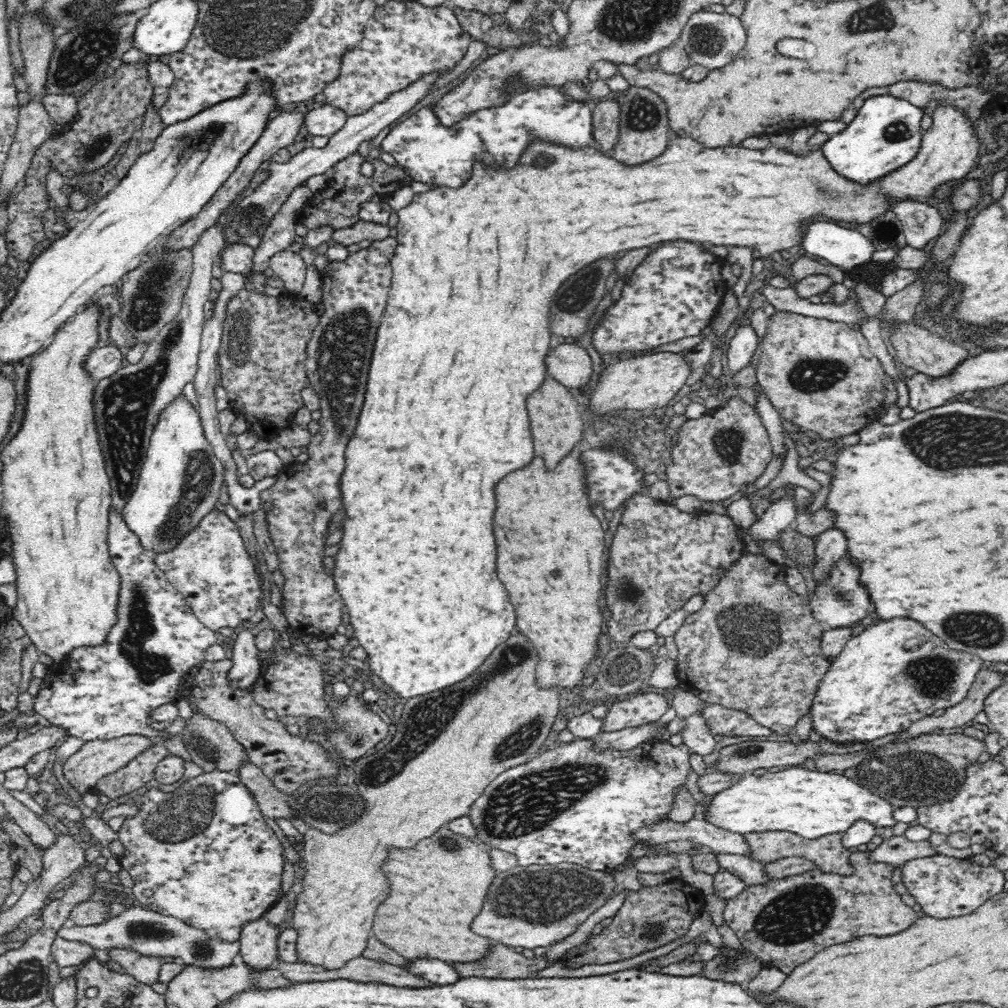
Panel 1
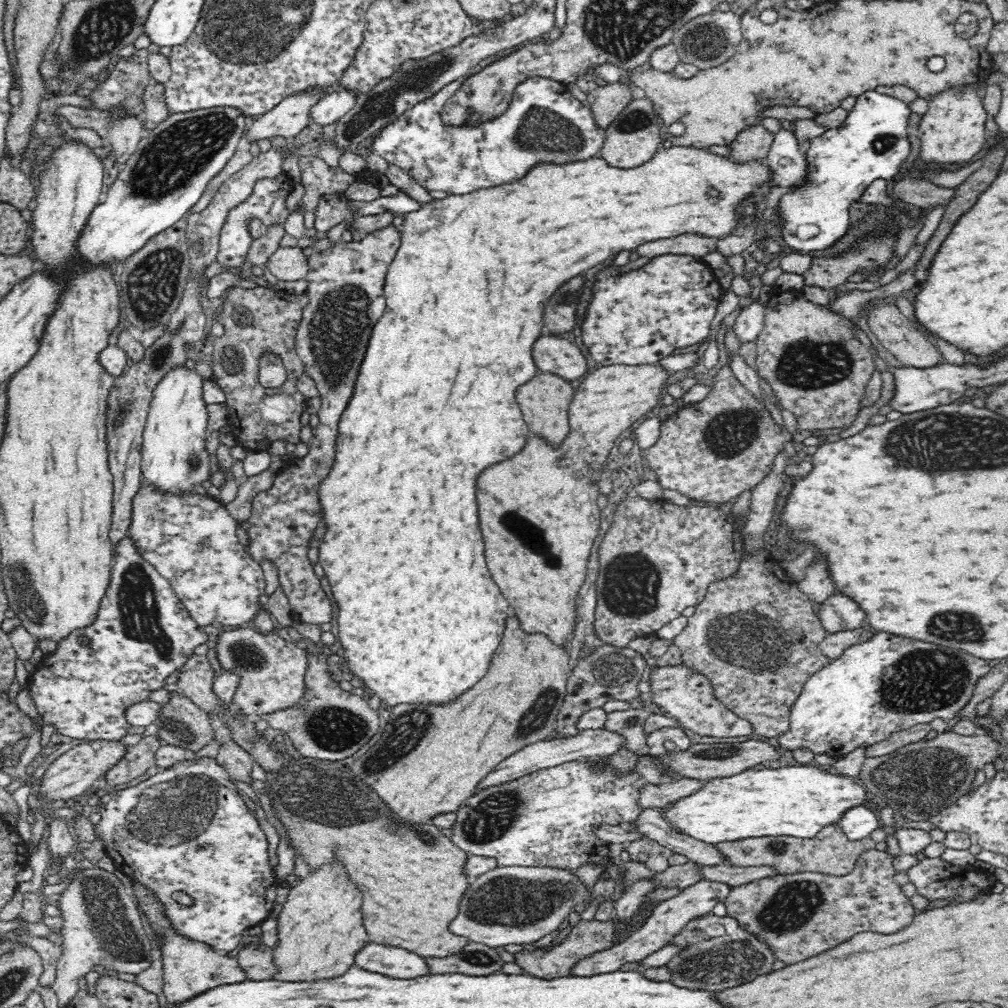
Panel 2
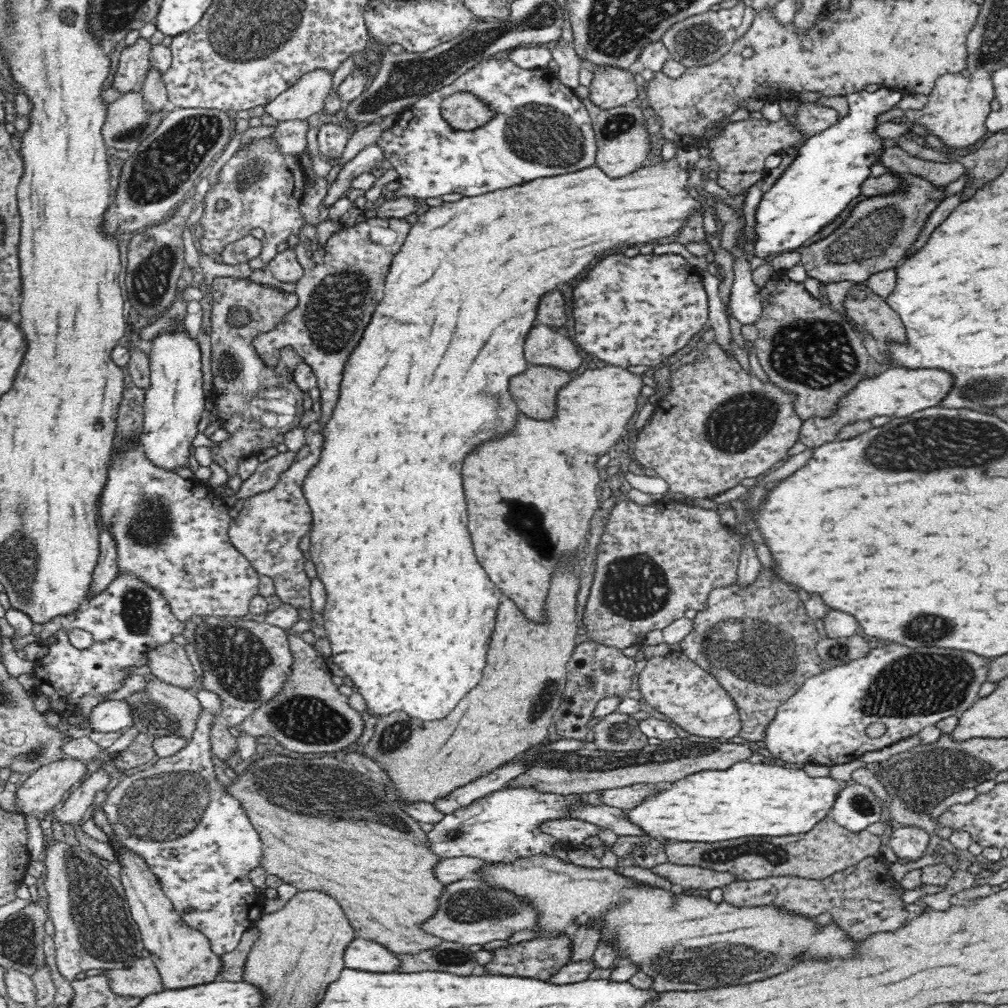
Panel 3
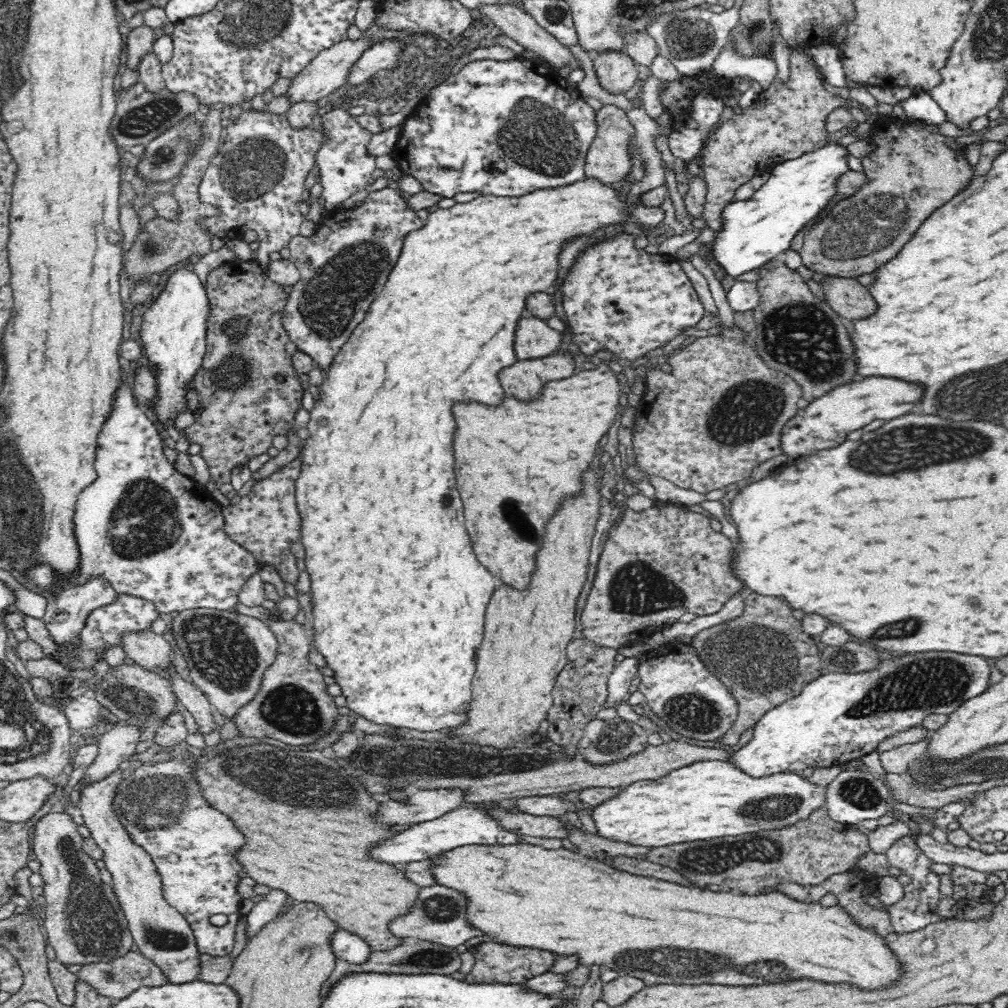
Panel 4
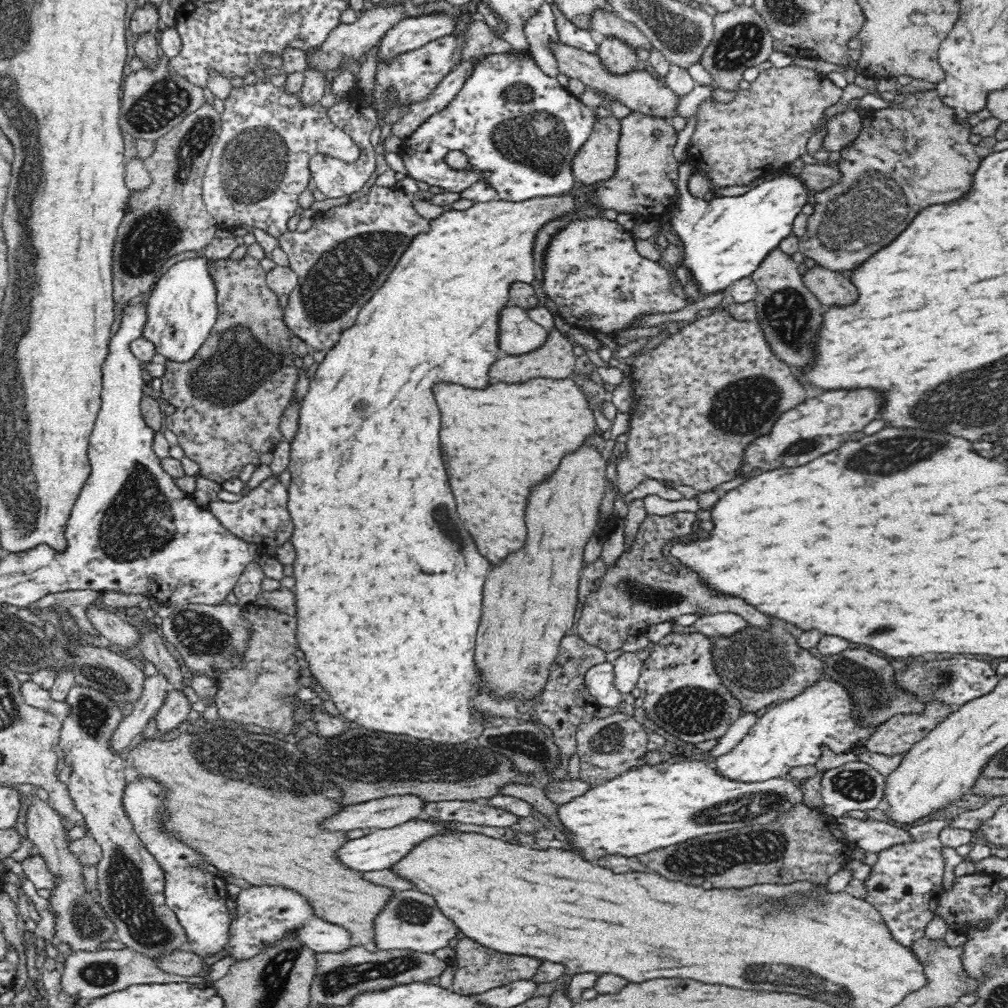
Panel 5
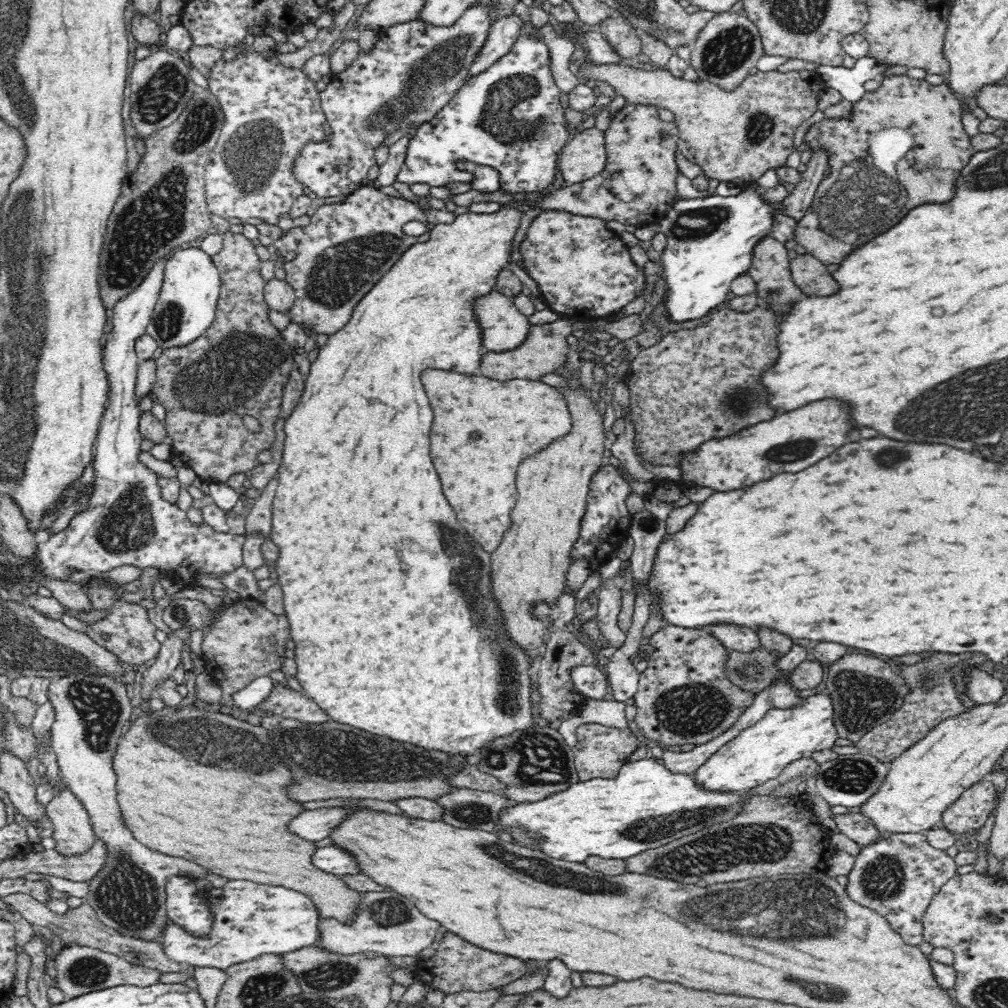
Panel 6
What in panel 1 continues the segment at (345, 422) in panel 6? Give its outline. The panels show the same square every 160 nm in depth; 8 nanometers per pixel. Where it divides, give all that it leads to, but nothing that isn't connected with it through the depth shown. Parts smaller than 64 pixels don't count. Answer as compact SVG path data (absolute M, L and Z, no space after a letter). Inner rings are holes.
M944 101L944 105L937 106L931 112L931 126L923 132L922 140L920 142L920 150L914 158L892 171L892 174L886 175L886 178L880 179L880 188L878 188L878 180L876 182L872 181L872 184L866 184L866 186L860 186L856 182L848 182L846 178L838 176L834 169L830 168L830 163L824 157L821 148L812 148L816 152L812 152L810 156L794 156L790 152L784 152L784 150L778 150L778 148L766 148L766 150L750 150L750 148L742 148L742 146L730 146L730 148L706 148L701 144L698 144L694 139L688 137L676 137L673 139L672 144L664 150L660 156L656 157L656 160L650 160L646 164L626 166L622 163L619 163L616 159L608 156L602 155L600 152L594 150L593 147L584 147L576 150L572 150L564 145L556 145L556 143L550 142L532 142L526 150L524 150L524 156L520 156L520 162L514 170L486 170L484 166L480 163L474 165L474 172L472 172L472 178L466 181L466 184L462 188L446 188L446 187L433 187L432 192L428 194L422 194L420 196L414 196L414 200L410 201L408 206L401 208L397 212L398 217L400 218L397 224L397 248L394 256L391 259L392 269L392 278L390 280L390 292L388 292L387 305L382 316L380 326L376 330L376 338L374 342L374 348L372 352L372 358L370 362L370 368L368 370L368 380L366 382L366 392L364 392L364 402L362 402L362 408L360 408L360 414L358 414L358 420L356 420L356 428L354 432L350 434L348 438L348 444L346 444L346 450L344 450L345 461L344 461L344 472L340 476L340 509L344 509L345 518L343 520L342 526L344 526L344 536L340 540L340 550L338 554L334 556L334 562L332 565L332 578L334 579L334 586L338 591L338 594L341 596L341 599L346 604L348 608L349 622L352 626L353 640L364 648L366 652L366 658L364 662L368 664L370 673L376 675L379 679L384 681L386 685L386 690L390 695L395 694L402 700L408 700L410 698L416 698L418 696L426 696L430 692L436 692L440 688L448 688L456 682L462 682L464 678L468 678L472 672L476 672L480 668L480 664L488 658L488 654L502 642L508 640L512 628L516 626L516 612L514 608L510 606L510 600L508 600L508 592L504 590L502 582L498 580L498 574L496 574L496 546L494 546L494 532L492 532L492 514L496 510L496 500L494 500L494 484L504 478L510 470L516 470L516 468L522 468L526 466L532 458L534 458L534 442L532 442L532 432L530 432L530 422L528 422L528 412L526 412L526 396L532 394L546 378L546 365L544 365L544 356L546 352L550 350L550 300L552 296L556 294L556 290L560 288L560 284L564 284L574 272L578 272L580 268L600 260L600 258L606 258L610 254L616 254L620 250L632 250L632 248L642 248L642 246L650 246L650 244L656 244L656 242L664 242L664 240L688 240L691 243L709 243L712 245L723 245L723 246L746 246L756 248L758 252L762 254L763 257L770 256L772 252L780 251L785 255L785 250L789 250L792 247L797 247L802 242L802 224L804 220L812 220L814 216L822 216L822 218L828 218L828 220L836 220L836 222L870 222L872 218L876 218L878 214L884 214L884 210L888 208L886 206L886 198L890 200L903 200L903 199L913 199L919 198L920 200L932 198L932 193L940 184L944 182L950 182L950 180L960 180L964 178L970 168L973 169L978 161L977 154L980 148L981 139L974 130L974 121L968 118L968 115L963 111L959 110L957 106L949 104ZM540 154L550 154L554 156L554 164L542 164L542 156Z

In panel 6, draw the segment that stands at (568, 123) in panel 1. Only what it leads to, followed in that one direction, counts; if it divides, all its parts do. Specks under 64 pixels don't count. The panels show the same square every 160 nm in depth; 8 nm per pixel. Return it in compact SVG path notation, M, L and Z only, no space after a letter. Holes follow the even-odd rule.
M526 32L522 33L518 40L513 44L510 52L506 56L502 56L490 64L484 72L476 74L476 76L468 78L468 80L454 93L452 100L442 109L430 122L422 123L414 128L412 134L409 136L407 155L400 169L400 172L396 174L394 181L412 185L416 183L426 183L431 187L447 186L451 183L463 182L472 183L475 176L467 170L460 170L457 167L458 163L474 163L480 166L491 166L500 173L500 185L501 188L506 190L506 193L510 195L526 195L530 192L540 192L553 183L556 174L558 174L558 154L564 144L568 143L568 128L567 121L564 118L564 110L560 107L560 91L555 89L553 74L551 69L551 54L548 45L543 41L543 38L539 36L531 36Z

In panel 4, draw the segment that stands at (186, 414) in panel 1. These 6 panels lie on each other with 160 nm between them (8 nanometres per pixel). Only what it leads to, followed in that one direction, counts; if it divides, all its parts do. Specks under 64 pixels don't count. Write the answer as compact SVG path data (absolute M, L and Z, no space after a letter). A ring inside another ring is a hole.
M189 267L177 269L170 274L160 294L156 296L156 299L151 302L144 312L140 338L149 362L161 368L161 375L157 378L157 398L154 400L153 410L158 414L158 420L164 422L164 424L174 422L174 416L176 416L174 412L187 410L182 400L186 400L186 384L192 380L192 376L199 370L206 354L210 311L211 306L204 282L200 280L192 267Z

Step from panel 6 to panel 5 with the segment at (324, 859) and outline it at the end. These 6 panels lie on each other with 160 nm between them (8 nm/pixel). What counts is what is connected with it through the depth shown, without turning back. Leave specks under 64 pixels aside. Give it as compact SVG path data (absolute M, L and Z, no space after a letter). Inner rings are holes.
M408 821L404 824L394 826L394 828L375 829L368 832L367 835L350 840L340 846L340 850L334 852L334 857L348 867L359 873L367 873L375 870L384 870L390 868L392 864L398 862L400 858L410 852L410 848L418 842L422 842L428 836L434 834L444 834L448 828L438 825L438 821Z

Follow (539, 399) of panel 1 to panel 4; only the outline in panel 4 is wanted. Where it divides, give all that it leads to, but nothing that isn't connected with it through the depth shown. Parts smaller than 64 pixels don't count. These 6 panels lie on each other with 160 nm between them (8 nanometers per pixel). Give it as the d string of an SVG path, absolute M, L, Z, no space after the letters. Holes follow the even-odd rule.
M564 346L544 358L517 359L500 372L500 382L506 394L520 400L532 400L540 394L546 382L572 376L575 366L572 353Z

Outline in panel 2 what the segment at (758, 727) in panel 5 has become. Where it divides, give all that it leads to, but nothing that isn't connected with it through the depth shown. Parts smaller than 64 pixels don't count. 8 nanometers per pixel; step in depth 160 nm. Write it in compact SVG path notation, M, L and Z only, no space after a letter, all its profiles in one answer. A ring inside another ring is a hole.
M875 632L870 640L847 648L842 656L808 678L803 692L792 706L788 731L776 739L784 752L808 749L814 754L827 754L837 760L852 750L867 749L884 742L894 732L909 730L920 723L928 724L934 718L942 718L946 722L956 720L962 708L972 700L978 680L990 669L986 660L967 652L940 650L938 644Z

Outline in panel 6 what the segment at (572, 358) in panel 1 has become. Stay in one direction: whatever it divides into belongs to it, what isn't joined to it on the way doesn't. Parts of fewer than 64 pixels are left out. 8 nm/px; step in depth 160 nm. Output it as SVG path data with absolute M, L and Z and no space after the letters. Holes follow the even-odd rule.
M490 290L476 300L476 320L482 333L482 347L492 352L504 352L516 348L526 336L530 323L513 304L511 297Z

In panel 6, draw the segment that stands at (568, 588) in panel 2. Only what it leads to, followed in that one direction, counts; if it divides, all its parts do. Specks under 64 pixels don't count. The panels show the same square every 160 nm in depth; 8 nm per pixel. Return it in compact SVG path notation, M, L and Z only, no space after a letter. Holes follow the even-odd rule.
M424 370L422 382L432 404L434 424L430 430L430 454L440 476L444 496L452 504L460 526L486 550L494 552L502 534L510 528L510 512L516 504L516 468L518 464L548 446L552 440L570 432L570 412L562 394L538 380L490 380L480 374L464 376L446 370Z

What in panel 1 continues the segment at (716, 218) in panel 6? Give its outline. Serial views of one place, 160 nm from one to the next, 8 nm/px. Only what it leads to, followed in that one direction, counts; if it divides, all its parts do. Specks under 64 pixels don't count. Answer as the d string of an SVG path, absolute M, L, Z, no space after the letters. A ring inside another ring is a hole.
M888 94L867 98L852 122L822 144L822 153L840 176L868 184L908 164L920 150L922 108ZM814 222L804 230L804 240L800 242L803 254L831 262L843 271L850 272L871 261L872 244L860 232L850 232L848 228L824 228L828 222Z

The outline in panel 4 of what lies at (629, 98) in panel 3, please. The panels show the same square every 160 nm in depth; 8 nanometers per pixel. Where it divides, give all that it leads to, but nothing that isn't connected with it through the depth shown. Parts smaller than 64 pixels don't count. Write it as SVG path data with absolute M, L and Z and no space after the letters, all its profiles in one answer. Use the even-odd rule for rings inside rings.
M624 50L598 52L593 64L603 88L627 94L636 82L636 64Z

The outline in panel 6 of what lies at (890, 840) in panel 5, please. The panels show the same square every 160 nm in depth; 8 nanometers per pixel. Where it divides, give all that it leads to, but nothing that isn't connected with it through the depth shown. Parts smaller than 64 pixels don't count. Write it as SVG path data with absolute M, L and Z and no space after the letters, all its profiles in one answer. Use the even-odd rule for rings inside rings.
M860 813L833 814L831 818L842 834L846 834L850 840L854 840L860 846L874 844L885 837L884 834L878 832L872 819Z

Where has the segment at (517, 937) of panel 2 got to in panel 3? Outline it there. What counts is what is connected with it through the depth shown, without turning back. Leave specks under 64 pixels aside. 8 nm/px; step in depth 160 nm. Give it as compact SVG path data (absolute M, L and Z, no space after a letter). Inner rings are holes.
M482 879L459 880L444 885L442 900L438 900L436 914L432 914L420 929L446 942L472 946L494 940L506 941L514 932L530 930L536 926L536 911L522 903L514 893L500 891Z

